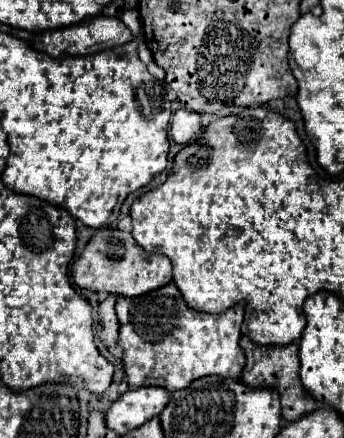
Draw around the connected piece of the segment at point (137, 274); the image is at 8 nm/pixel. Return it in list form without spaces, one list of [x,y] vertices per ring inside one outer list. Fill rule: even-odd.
[[[87,247],[79,255],[79,259],[73,263],[75,285],[85,287],[85,289],[93,289],[93,291],[107,291],[107,293],[115,293],[115,295],[125,295],[125,297],[135,297],[135,295],[143,295],[147,291],[159,289],[159,287],[167,285],[171,281],[171,277],[173,277],[173,273],[171,273],[169,259],[165,255],[155,255],[155,253],[137,255],[137,259],[133,259],[133,255],[109,259],[107,255],[101,255],[101,251]],[[87,281],[103,281],[103,283],[99,283],[97,287],[87,287]]]

